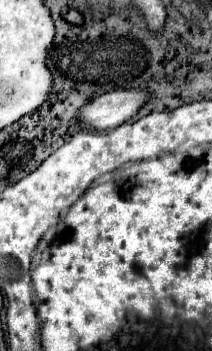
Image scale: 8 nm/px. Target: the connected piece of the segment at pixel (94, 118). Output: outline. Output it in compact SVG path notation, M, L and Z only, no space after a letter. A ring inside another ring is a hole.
M116 90L108 92L92 102L88 102L80 114L78 120L82 124L88 124L98 130L110 130L120 126L122 122L128 122L132 116L138 114L138 110L148 102L146 90Z

